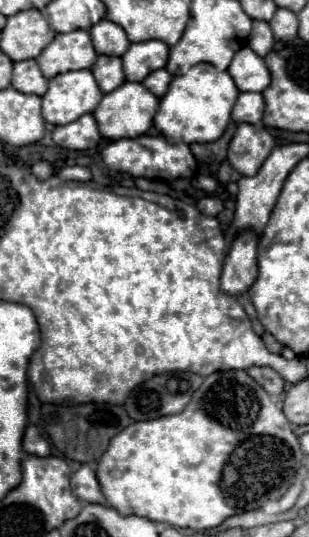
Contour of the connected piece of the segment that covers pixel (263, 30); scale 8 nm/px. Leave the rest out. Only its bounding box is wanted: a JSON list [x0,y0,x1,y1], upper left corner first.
[248,21,274,57]

